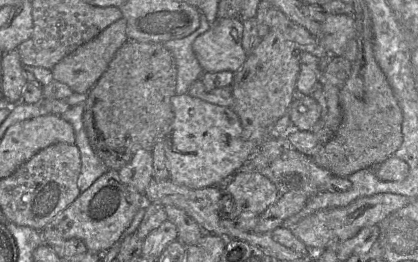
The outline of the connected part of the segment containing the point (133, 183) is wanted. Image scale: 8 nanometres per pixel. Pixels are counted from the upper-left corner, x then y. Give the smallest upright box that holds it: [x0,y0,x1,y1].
[117,150,153,195]

